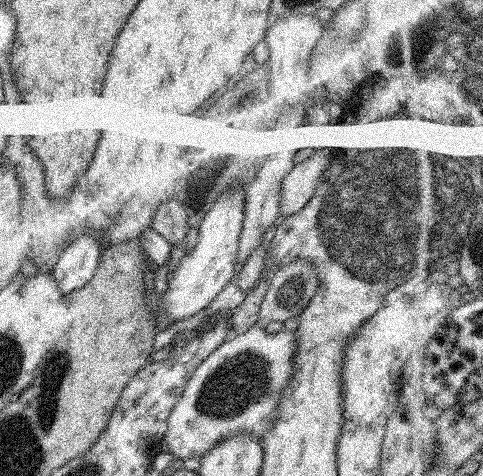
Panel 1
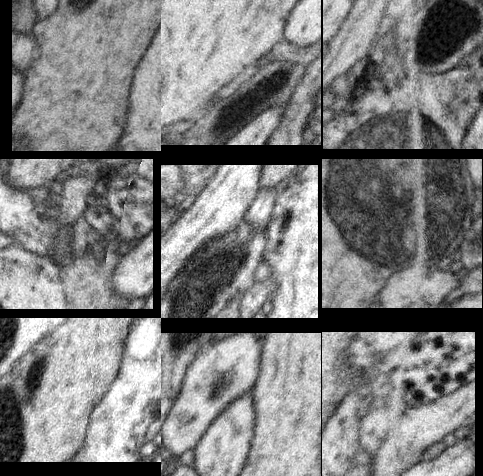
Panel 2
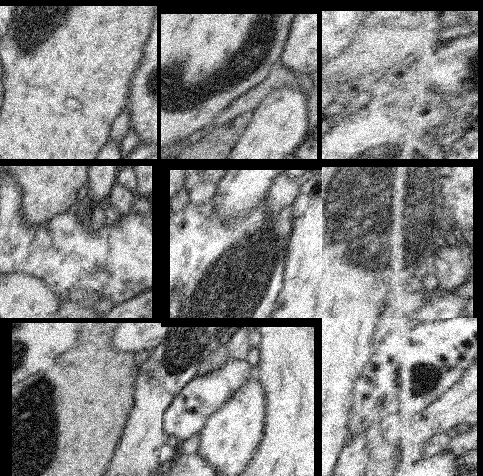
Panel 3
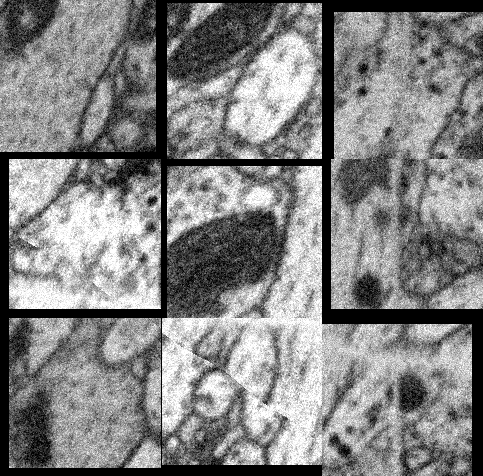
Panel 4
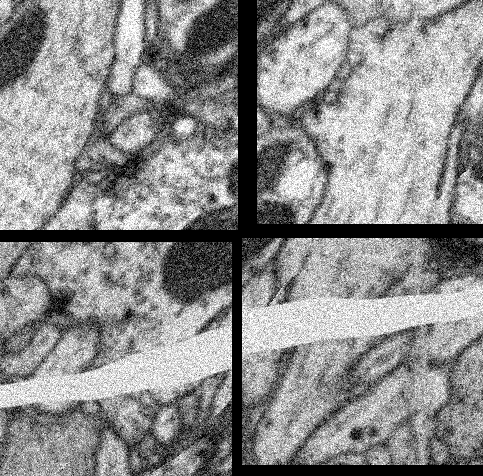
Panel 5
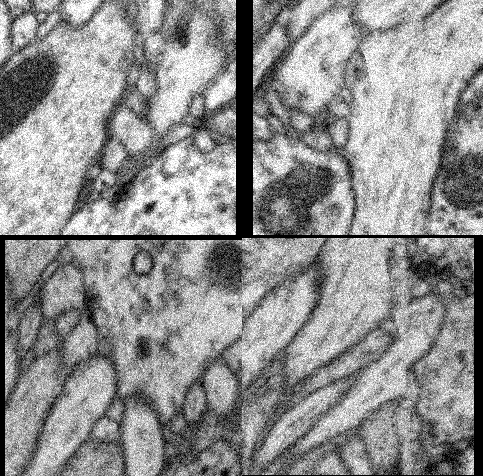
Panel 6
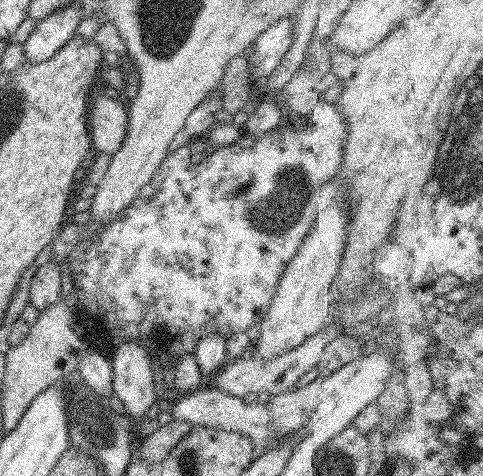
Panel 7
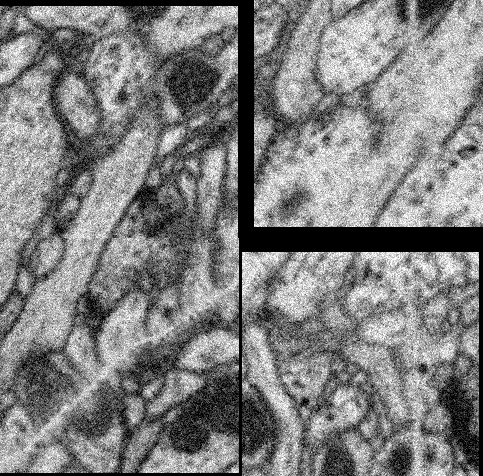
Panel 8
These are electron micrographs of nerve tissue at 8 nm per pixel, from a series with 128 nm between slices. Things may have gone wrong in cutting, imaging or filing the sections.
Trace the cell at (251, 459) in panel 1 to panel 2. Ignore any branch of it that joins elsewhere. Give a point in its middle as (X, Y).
(221, 454)

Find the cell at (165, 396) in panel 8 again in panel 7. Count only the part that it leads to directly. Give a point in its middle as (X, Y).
(209, 408)

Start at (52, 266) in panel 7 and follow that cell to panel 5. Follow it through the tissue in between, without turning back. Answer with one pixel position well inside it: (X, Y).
(14, 304)

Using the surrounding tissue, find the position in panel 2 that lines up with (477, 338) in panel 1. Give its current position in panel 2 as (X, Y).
(469, 340)

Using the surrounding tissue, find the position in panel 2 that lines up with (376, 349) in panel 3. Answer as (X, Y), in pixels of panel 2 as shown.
(377, 353)

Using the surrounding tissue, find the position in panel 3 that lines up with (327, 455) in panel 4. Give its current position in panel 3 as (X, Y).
(338, 455)

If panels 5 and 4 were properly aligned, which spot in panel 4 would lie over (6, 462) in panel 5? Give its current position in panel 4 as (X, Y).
(48, 434)

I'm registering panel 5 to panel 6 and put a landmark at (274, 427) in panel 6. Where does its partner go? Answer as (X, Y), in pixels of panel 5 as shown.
(292, 405)

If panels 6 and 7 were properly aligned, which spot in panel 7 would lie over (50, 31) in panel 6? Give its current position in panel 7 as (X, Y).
(37, 43)

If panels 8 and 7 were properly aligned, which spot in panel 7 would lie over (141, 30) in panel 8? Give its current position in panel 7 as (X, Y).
(153, 42)

